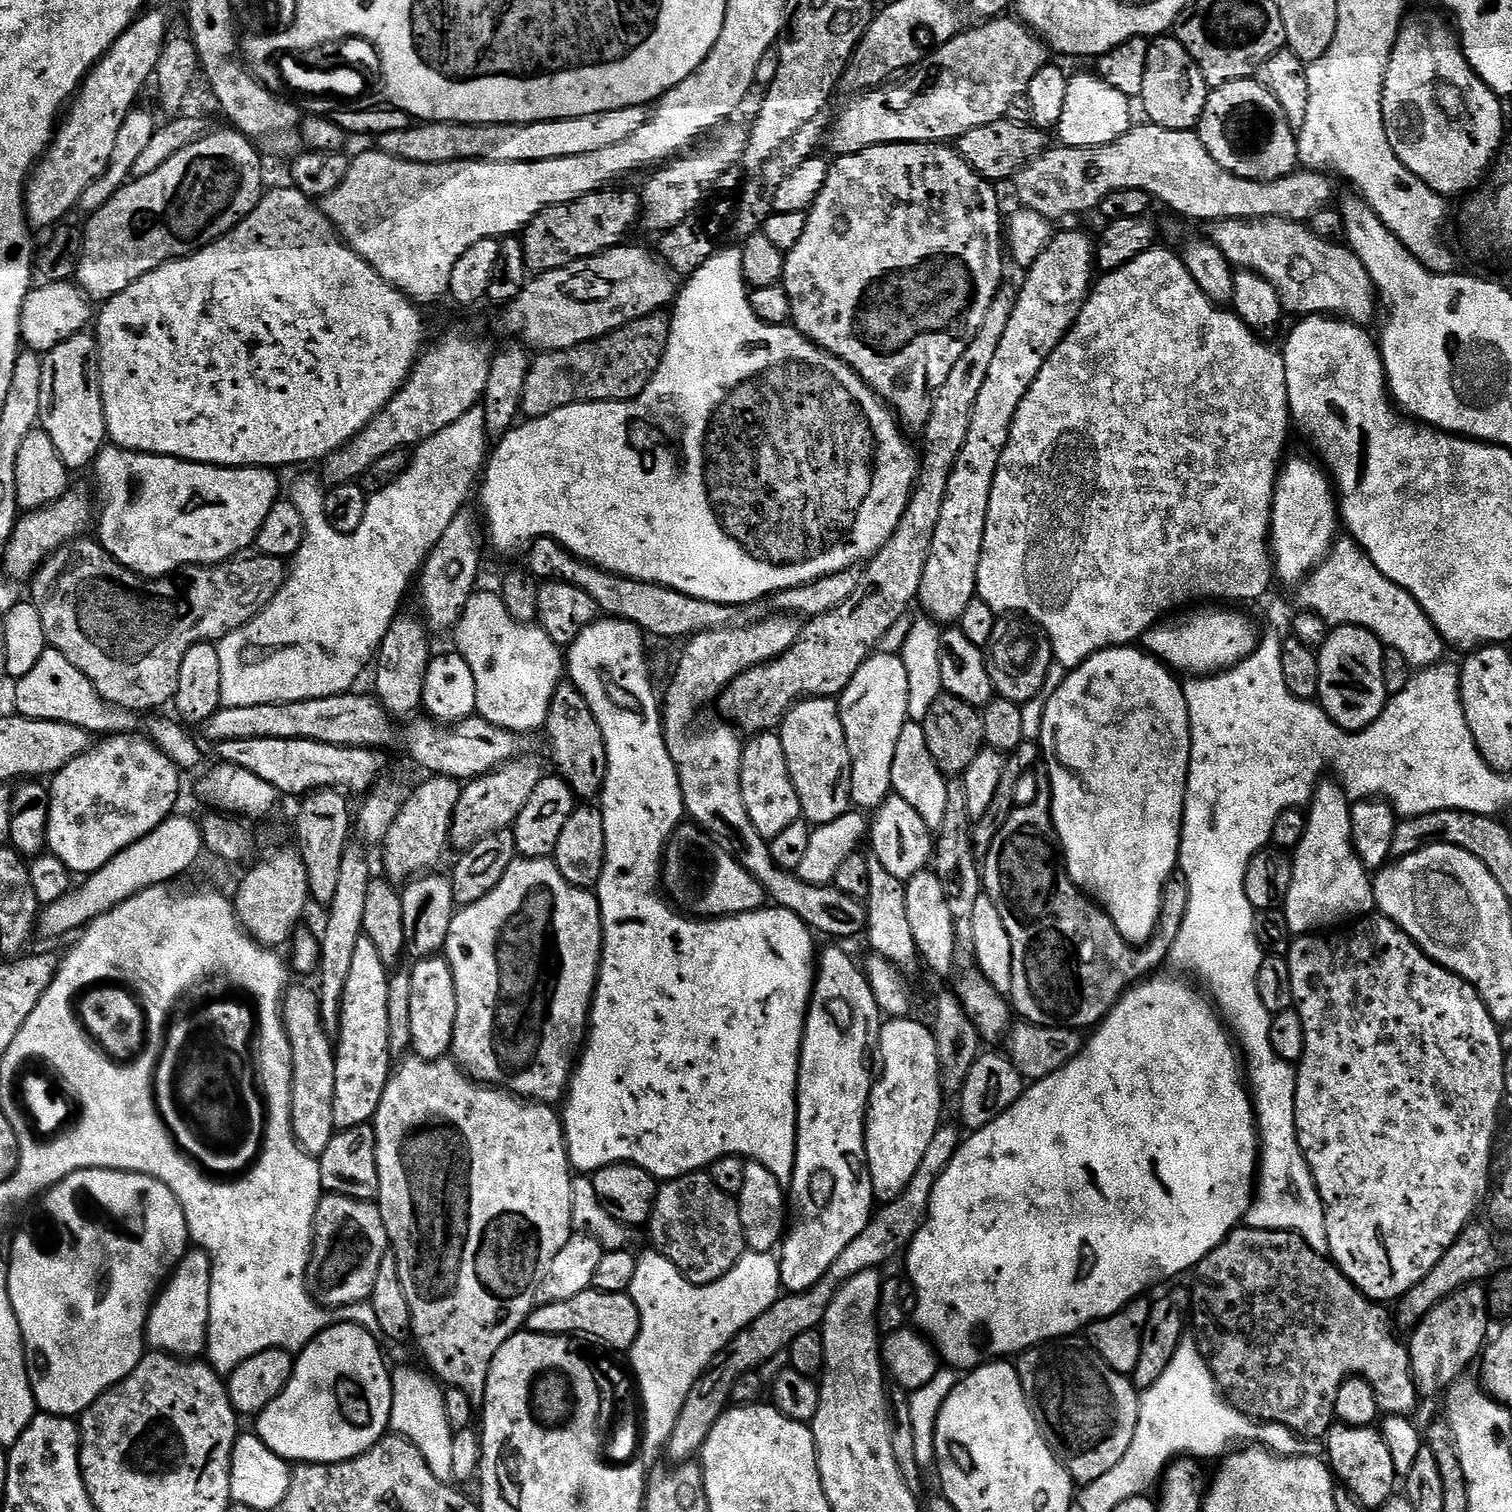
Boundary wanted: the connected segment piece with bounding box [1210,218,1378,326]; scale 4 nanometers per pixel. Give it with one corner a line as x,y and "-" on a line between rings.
1270,218
1269,220
1217,220
1211,225
1210,238
1226,254
1237,269
1257,272
1274,290
1282,302
1285,313
1297,312
1297,317
1334,316
1349,320
1351,324
1371,325
1378,309
1378,293
1366,274
1366,266
1356,257
1351,248
1340,242
1323,240
1314,234
1311,227
1294,220

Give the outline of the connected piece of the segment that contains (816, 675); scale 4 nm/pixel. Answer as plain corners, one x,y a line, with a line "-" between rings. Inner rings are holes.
1001,286
998,289
996,297
990,302
990,310
986,310
986,318
982,318
982,326
978,326
978,334
974,334
970,346
966,346
962,358
958,358
958,362
954,362
954,370
950,370
946,382
942,382
942,386
936,391
930,418
922,429
924,452
922,448
920,472
916,475
916,486
912,489
912,497
906,506
906,514
902,514
902,522
898,522
894,534
890,534
890,538
880,547
879,552
867,561
865,568
868,569
859,573
860,581
854,594
850,594
850,598
846,598
846,602
842,602
842,606
821,616
811,617
801,627
794,646
790,646
790,650
786,650
786,654
738,674
738,678
730,681
717,697
716,707
718,706
719,712
724,715
721,717
725,721
735,722
741,733
759,734
779,729
784,715
792,709
793,704
797,704
805,698
839,697
840,693
846,690
846,686
850,686
854,674
858,674
862,662
866,662
869,656
873,655
874,649
879,645
890,626
907,613
910,609
908,607
914,604
919,597
922,570
926,570
926,558
930,554
930,546
934,542
934,530
938,530
938,517
942,514
946,486
950,482
954,462
958,458
962,446
966,446
966,434
970,431
970,418
974,414
974,401
982,391
982,385
986,383
992,359
1002,342
1006,326
1010,323
1010,317
1014,314
1016,294
1015,287

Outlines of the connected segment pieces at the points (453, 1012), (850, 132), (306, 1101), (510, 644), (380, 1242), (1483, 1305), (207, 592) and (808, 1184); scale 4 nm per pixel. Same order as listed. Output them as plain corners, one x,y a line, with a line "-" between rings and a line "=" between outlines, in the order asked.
437,954
425,960
417,960
410,968
410,1038
411,1051
423,1060
442,1060
452,1051
454,1018
458,1018
458,990
454,988
454,974
447,959
=
1008,19
989,20
956,33
950,43
939,45
933,56
925,55
903,78
853,99
856,101
845,110
841,120
835,121
831,129
830,144
832,140
833,153
836,156
849,156
883,144
956,142
962,134
978,130
978,126
1005,119
1010,106
1014,106
1027,93
1034,74
1038,74
1038,70
1050,62
1048,45
1032,29
1020,23
1019,19
=
289,987
284,997
284,1024
288,1028
288,1037
292,1043
294,1054
294,1090
292,1091
292,1125
296,1141
304,1147
311,1156
320,1157
322,1150
330,1146
330,1138
337,1133
334,1126
334,1070
336,1069
336,1054
334,1044
326,1034
320,1017
320,997
308,988
=
499,598
493,599
493,604
481,606
476,636
470,637
468,648
461,647
459,653
462,658
466,658
470,671
474,673
474,690
478,694
476,711
481,720
517,734
536,732
539,728
541,731
547,725
550,702
557,686
566,676
566,656
561,645
553,642
539,626
519,624
510,618
506,606
=
321,1195
312,1227
312,1257
308,1263
308,1290
313,1301
328,1310
346,1310
351,1304
371,1301
374,1278
378,1278
378,1266
382,1266
382,1258
389,1255
389,1252
388,1235
382,1222
379,1203
355,1200
349,1196
=
1474,1283
1454,1290
1445,1300
1438,1301
1411,1329
1412,1340
1409,1339
1407,1345
1412,1363
1412,1381
1416,1383
1421,1397
1447,1393
1467,1373
1464,1371
1472,1363
1472,1367
1477,1363
1490,1336
1488,1320
1488,1293
1479,1283
=
88,539
72,540
69,544
62,545
57,552
52,553
44,561
40,571
31,577
32,596
30,596
30,603
38,610
38,615
42,617
42,627
46,630
49,645
58,649
75,668
82,670
82,674
86,674
86,678
92,680
98,694
106,703
115,704
118,708
129,708
130,711
137,714
144,714
147,708
160,708
163,704
171,705
176,699
178,670
182,670
182,658
186,658
186,650
190,650
190,646
195,644
219,642
223,636
228,636
244,624
249,624
276,597
278,590
282,590
289,574
285,561
255,550
249,550
233,559
225,560
223,564
185,567
179,573
179,576
181,575
180,580
176,580
177,578
152,578
147,580
145,577
139,576
137,572
122,567
95,539
=
828,948
825,952
823,949
818,956
816,984
812,987
812,1001
808,1004
808,1021
804,1024
804,1041
800,1047
800,1069
798,1070
798,1087
796,1088
796,1161
790,1185
790,1223
787,1225
786,1235
778,1252
780,1282
785,1293
805,1292
814,1287
827,1274
830,1266
834,1266
838,1254
842,1254
842,1250
846,1250
846,1246
850,1246
850,1242
854,1242
854,1238
858,1238
858,1234
862,1234
862,1230
866,1230
866,1226
872,1220
874,1197
868,1159
866,1158
866,1146
864,1145
864,1119
868,1113
868,1099
874,1083
873,1073
868,1073
868,1051
871,1048
873,1051
877,1047
881,1023
882,1013
874,998
874,990
870,990
870,982
868,977
864,975
863,967
859,963
855,964
840,948

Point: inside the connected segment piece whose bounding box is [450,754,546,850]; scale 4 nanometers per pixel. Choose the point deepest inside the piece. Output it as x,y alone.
489,803

